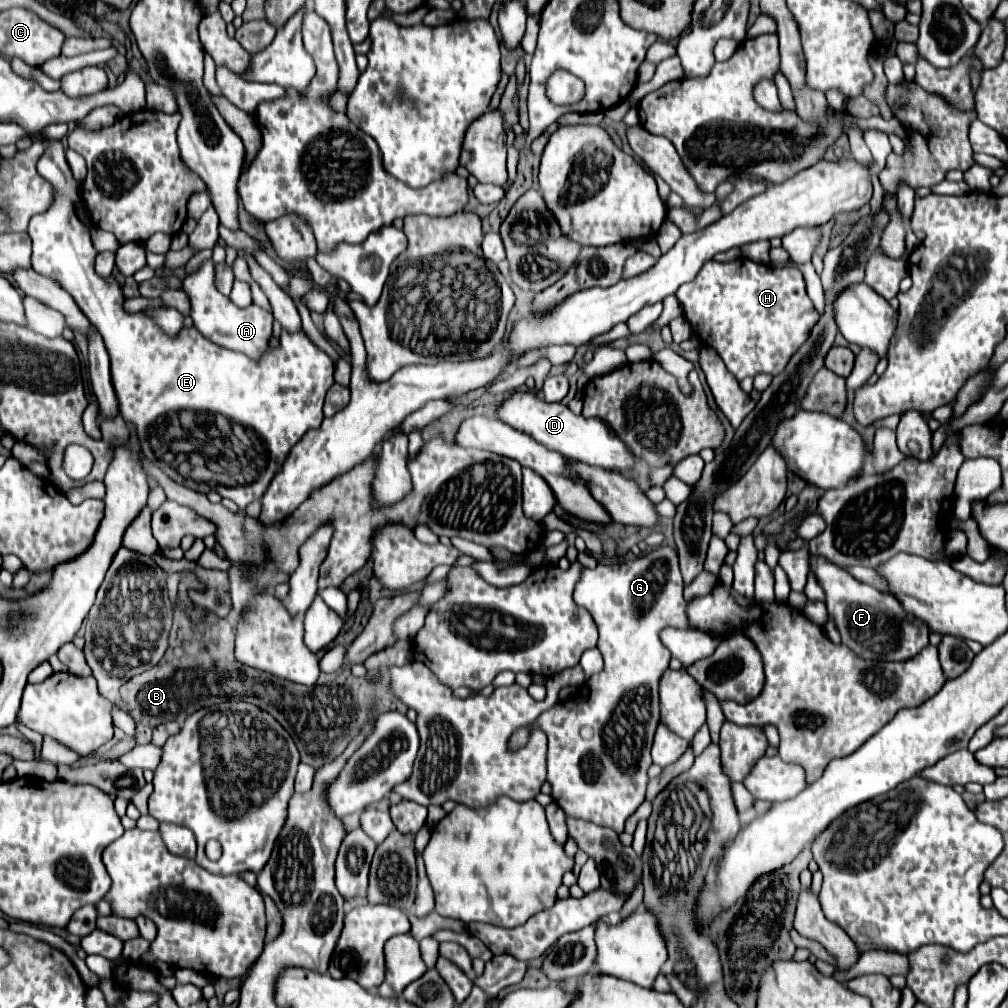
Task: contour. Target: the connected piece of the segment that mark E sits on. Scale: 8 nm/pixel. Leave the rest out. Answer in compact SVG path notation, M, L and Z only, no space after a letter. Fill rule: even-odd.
M49 140L49 146L45 146L43 156L37 162L37 172L53 186L53 204L47 212L37 214L29 222L29 236L33 240L33 254L31 254L31 266L45 274L53 276L61 282L61 286L73 296L81 312L89 318L91 324L97 326L99 334L105 340L105 346L109 350L111 379L115 396L117 396L117 406L119 406L119 416L135 426L139 446L143 456L161 468L171 480L177 484L185 484L191 490L197 492L219 492L223 498L233 500L239 506L239 512L245 514L247 504L253 500L259 500L263 492L269 486L269 480L277 474L281 468L285 456L289 450L303 438L305 432L319 428L323 422L323 400L327 390L331 388L335 364L333 360L321 352L307 336L305 332L281 332L281 346L271 348L259 362L247 358L241 352L233 352L227 348L221 348L207 340L201 332L195 328L183 328L177 336L167 336L147 314L129 314L123 308L123 294L121 288L113 278L103 280L101 276L95 274L93 264L95 264L95 248L91 244L89 228L77 218L75 214L75 202L81 198L81 184L73 178L73 172L67 164L65 158L65 148L59 140ZM187 408L195 408L195 412L211 412L211 414L221 414L223 418L229 418L231 422L237 422L245 428L249 428L255 434L255 442L249 442L251 446L237 446L233 452L233 458L221 458L221 456L203 456L203 448L191 446L193 440L187 438L177 438L175 434L179 430L179 414L185 412Z

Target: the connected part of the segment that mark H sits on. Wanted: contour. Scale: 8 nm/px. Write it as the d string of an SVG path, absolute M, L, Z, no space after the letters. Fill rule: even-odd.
M737 258L725 264L709 260L701 268L697 278L683 284L675 296L683 306L683 314L689 320L693 334L705 346L711 346L721 356L727 370L737 380L743 380L747 376L757 376L759 372L773 374L773 376L783 372L783 368L787 366L787 360L791 360L791 356L807 340L811 328L819 320L819 314L805 292L805 280L799 270L795 268L773 270L749 258Z

